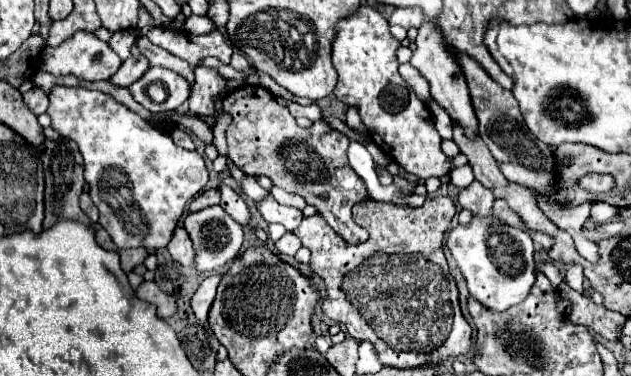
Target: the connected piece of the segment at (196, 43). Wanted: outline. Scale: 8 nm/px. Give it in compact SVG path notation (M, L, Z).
M151 28L145 34L153 44L165 48L177 58L185 58L191 66L197 66L199 60L207 56L215 56L223 64L229 64L233 48L225 42L223 34L219 30L213 30L209 34L187 34L183 32L171 32L171 28Z

